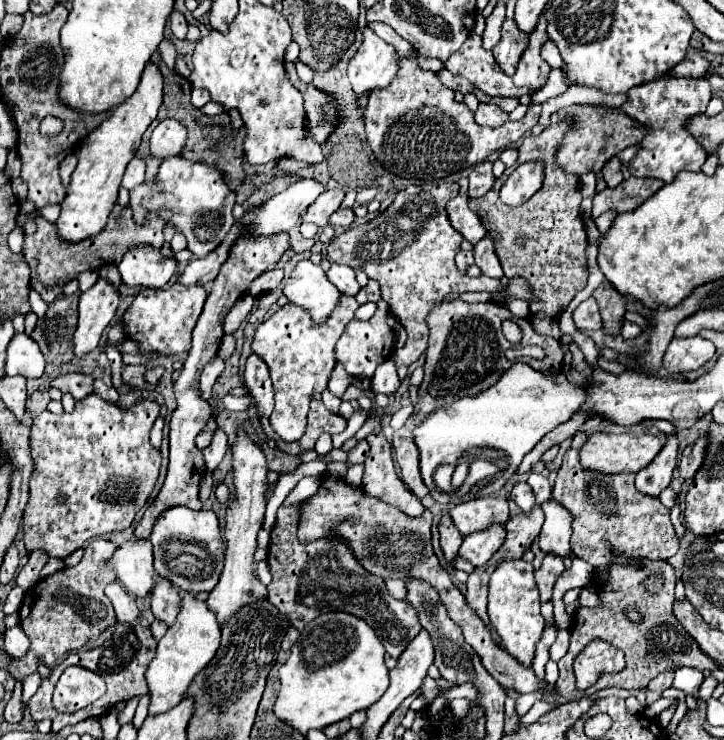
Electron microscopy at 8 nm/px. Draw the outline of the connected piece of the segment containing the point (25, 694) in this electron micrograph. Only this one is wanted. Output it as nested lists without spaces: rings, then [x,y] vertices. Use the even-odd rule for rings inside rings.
[[[34,673],[22,680],[22,703],[24,710],[27,708],[29,699],[37,692],[40,684],[41,676],[39,675],[39,673]]]

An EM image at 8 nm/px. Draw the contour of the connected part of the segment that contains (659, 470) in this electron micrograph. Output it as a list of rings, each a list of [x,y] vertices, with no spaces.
[[[669,436],[661,454],[657,454],[657,458],[647,468],[637,472],[635,480],[637,490],[641,494],[657,498],[665,488],[669,488],[675,464],[677,464],[677,438]]]

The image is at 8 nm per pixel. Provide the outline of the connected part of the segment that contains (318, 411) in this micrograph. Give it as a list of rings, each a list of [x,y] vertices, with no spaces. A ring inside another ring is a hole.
[[[313,400],[311,402],[311,408],[309,408],[309,424],[307,424],[307,432],[295,440],[295,442],[283,442],[279,440],[277,442],[277,448],[283,450],[285,454],[301,454],[305,450],[311,450],[317,442],[317,438],[327,432],[327,434],[337,434],[337,432],[343,432],[345,426],[347,426],[347,420],[339,414],[333,414],[329,412],[321,400]]]

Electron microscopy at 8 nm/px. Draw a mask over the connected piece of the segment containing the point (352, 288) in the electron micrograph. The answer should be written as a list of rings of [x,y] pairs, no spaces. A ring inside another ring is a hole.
[[[331,264],[329,272],[327,272],[327,278],[333,286],[337,286],[337,290],[341,294],[347,294],[347,296],[355,296],[359,292],[359,282],[355,278],[355,270],[349,268],[349,266],[341,266],[341,264]]]

